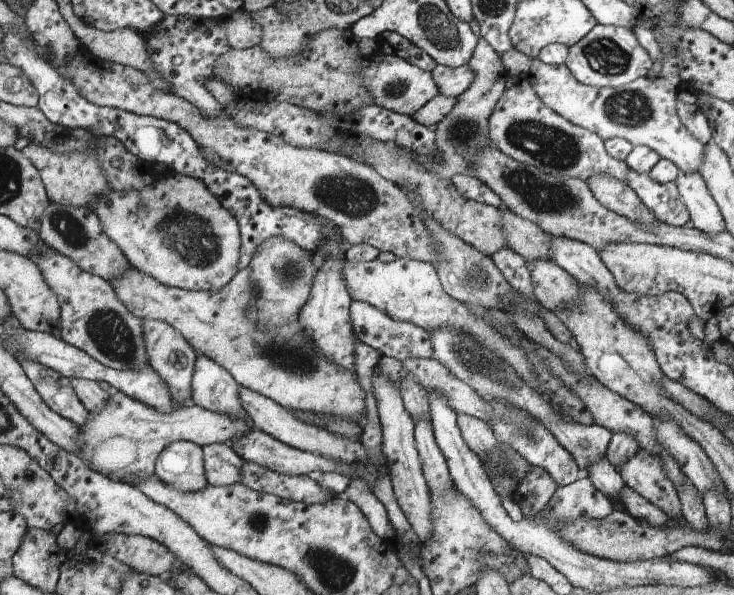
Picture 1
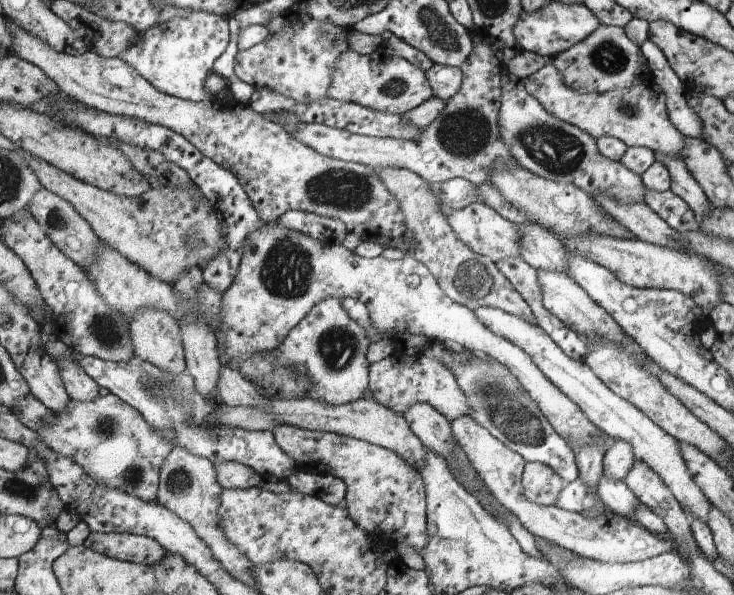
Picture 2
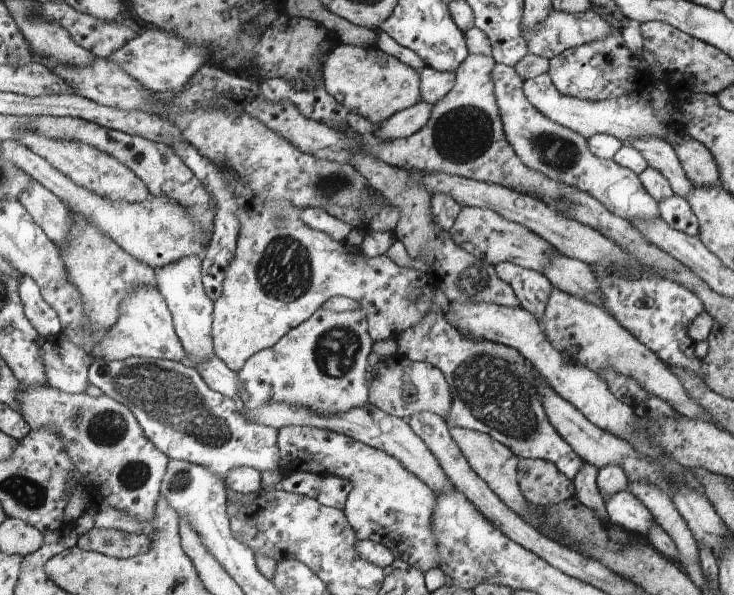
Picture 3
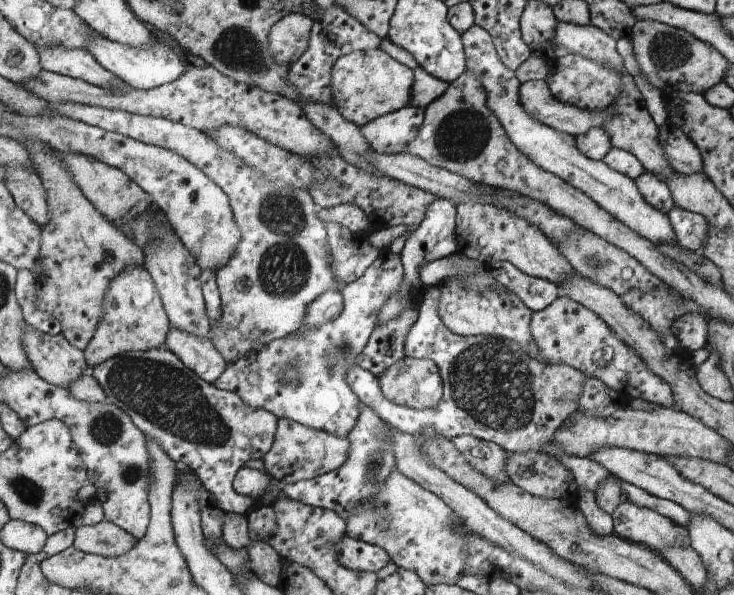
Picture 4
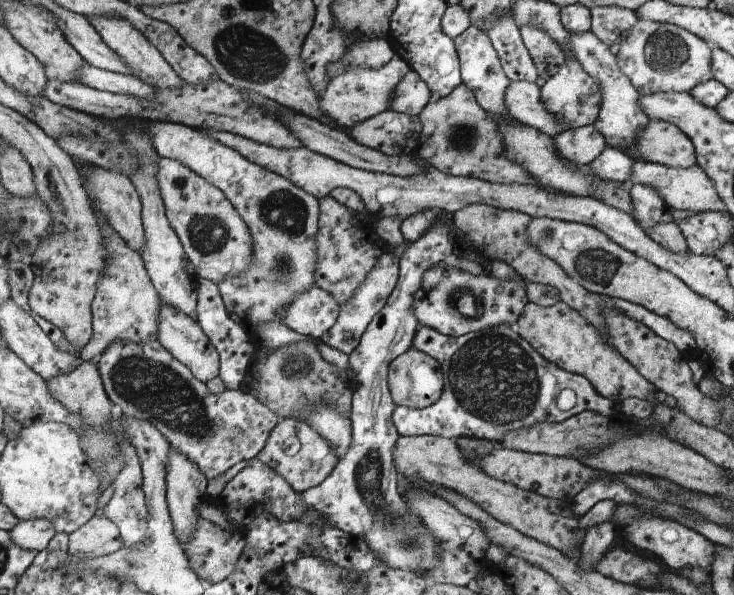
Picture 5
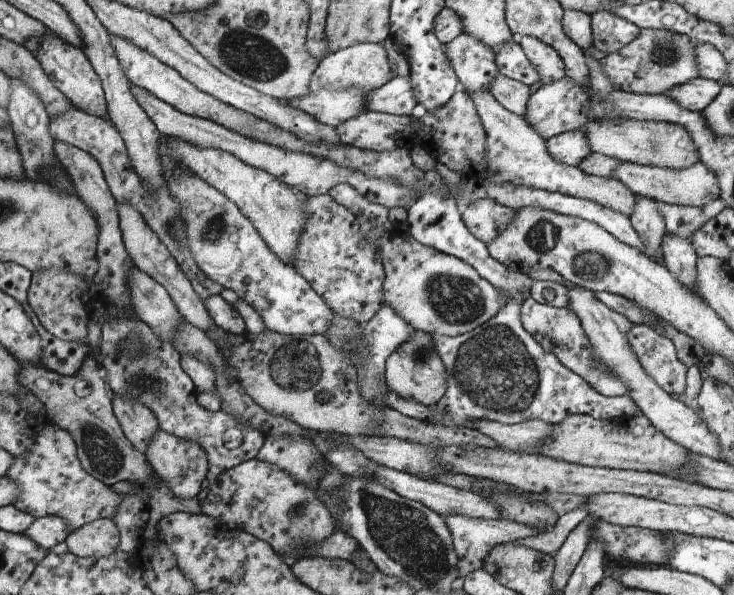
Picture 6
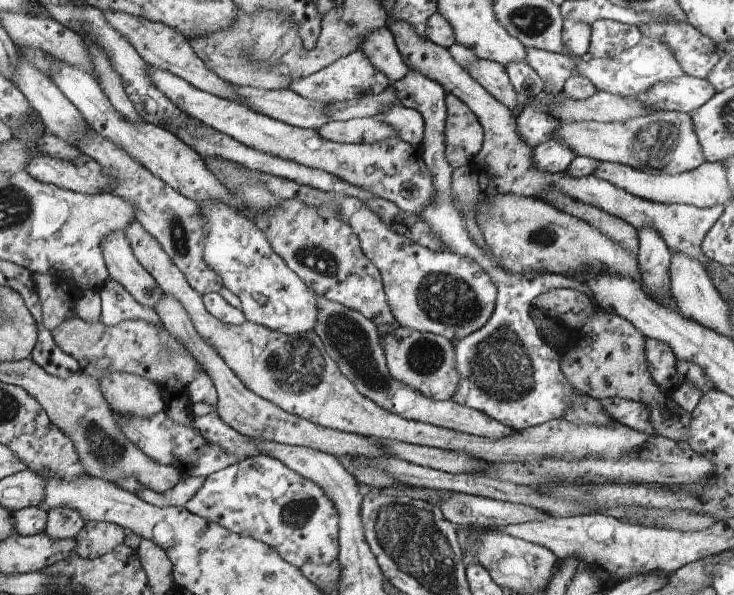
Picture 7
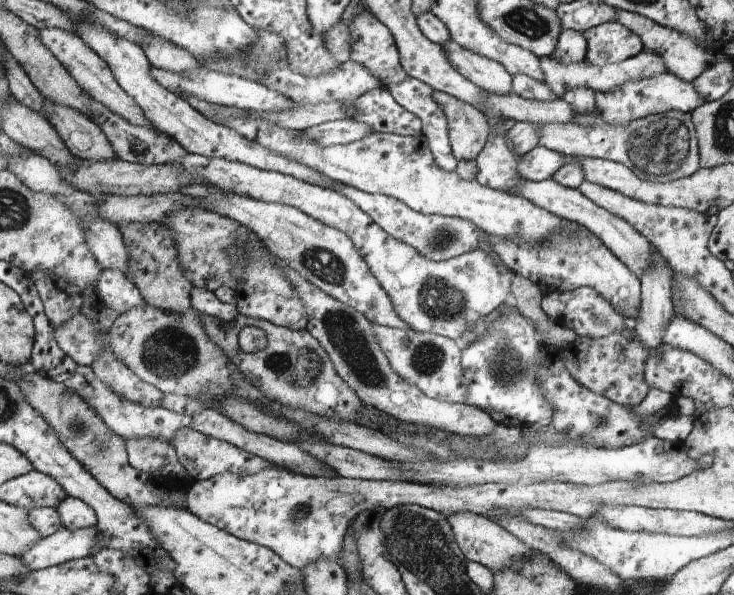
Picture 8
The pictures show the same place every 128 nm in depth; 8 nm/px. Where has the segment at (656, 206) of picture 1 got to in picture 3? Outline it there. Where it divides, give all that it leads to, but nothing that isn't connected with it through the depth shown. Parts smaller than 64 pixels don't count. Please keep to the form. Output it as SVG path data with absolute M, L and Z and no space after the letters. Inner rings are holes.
M673 195L659 204L661 217L664 222L686 236L698 237L700 233L700 220L694 214L693 207L685 197Z

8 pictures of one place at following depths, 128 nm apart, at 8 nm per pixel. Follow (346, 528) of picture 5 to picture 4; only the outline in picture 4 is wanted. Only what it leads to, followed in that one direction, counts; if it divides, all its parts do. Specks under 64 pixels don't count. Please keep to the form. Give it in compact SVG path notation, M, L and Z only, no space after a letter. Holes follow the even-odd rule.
M438 199L432 202L426 209L422 222L407 236L404 248L402 249L401 261L403 264L403 279L406 284L424 289L420 281L420 269L426 263L446 258L457 252L457 242L455 238L455 224L457 216L457 204L448 199ZM408 306L398 318L386 324L377 325L364 346L364 350L358 354L356 364L370 372L372 376L380 378L385 370L407 356L406 336L418 315L418 309ZM359 403L356 424L347 436L350 444L345 464L328 474L323 474L322 478L295 483L283 482L279 485L281 494L306 505L337 511L345 520L358 508L366 506L366 502L372 510L380 508L380 502L376 502L374 497L385 488L390 474L397 469L396 456L392 453L393 436L393 431L372 406Z

